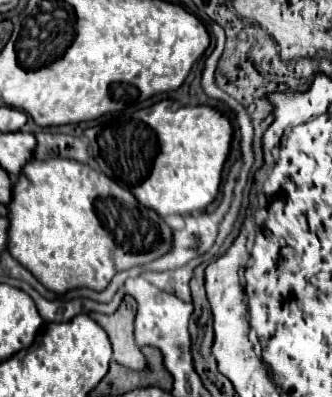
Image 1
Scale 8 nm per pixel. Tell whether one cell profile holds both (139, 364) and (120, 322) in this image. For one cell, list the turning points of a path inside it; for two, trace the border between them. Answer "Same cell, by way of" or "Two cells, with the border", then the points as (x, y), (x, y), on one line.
Same cell, by way of (122, 343)

